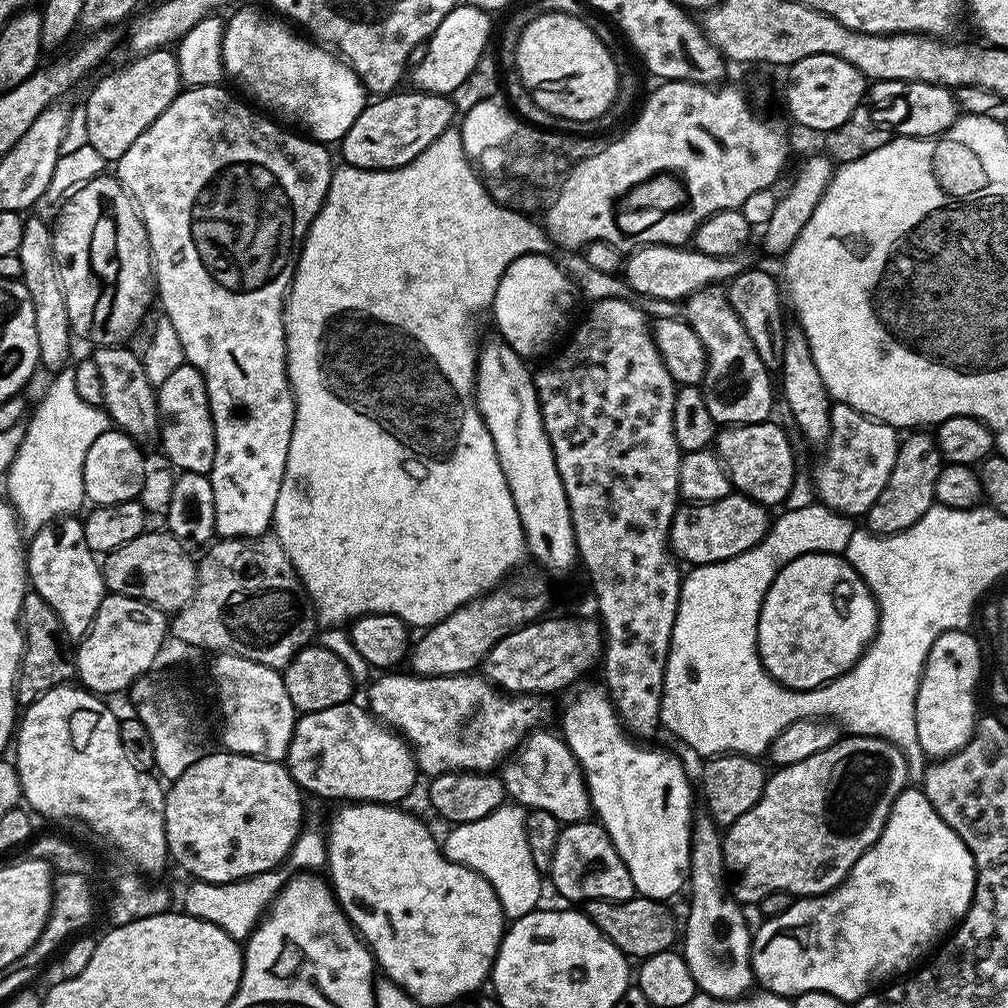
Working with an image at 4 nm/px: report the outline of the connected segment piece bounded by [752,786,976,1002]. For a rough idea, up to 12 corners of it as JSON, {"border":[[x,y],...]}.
{"border":[[919,787],[752,937],[761,989],[849,1002],[964,919],[976,863]]}

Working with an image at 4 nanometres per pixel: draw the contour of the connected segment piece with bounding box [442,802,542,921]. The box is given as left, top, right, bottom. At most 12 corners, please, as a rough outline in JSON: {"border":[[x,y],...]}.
{"border":[[506,802],[442,847],[498,894],[509,921],[537,911],[528,812]]}

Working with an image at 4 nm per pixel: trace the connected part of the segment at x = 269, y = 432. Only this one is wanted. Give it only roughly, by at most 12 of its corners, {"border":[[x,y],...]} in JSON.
{"border":[[209,82],[115,161],[206,382],[216,536],[265,535],[284,302],[334,163]]}

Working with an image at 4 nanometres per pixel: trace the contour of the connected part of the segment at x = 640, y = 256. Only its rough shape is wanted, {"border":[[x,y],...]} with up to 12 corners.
{"border":[[648,244],[622,276],[640,296],[687,301],[730,282],[745,257]]}

